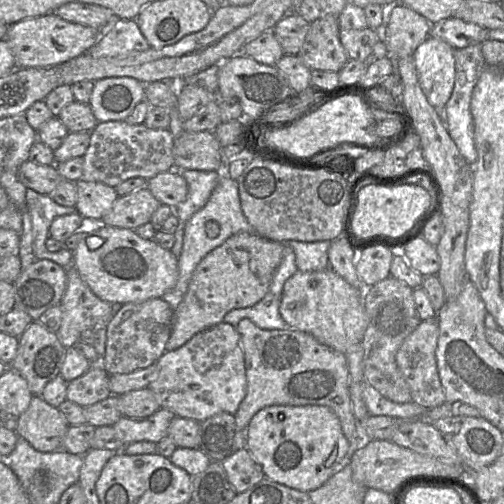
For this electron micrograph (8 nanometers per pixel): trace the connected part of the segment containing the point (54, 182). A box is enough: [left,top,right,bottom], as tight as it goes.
[17,160,63,195]

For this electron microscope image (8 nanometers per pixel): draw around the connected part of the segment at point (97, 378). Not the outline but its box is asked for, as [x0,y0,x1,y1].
[67,364,112,407]

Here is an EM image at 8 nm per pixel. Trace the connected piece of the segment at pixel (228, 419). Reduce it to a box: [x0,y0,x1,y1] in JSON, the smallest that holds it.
[199,412,238,462]

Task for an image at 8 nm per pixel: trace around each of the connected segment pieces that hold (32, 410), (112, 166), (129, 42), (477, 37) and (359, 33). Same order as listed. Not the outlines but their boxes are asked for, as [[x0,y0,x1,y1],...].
[[16,395,69,452],[81,121,174,187],[85,19,149,58],[429,17,489,49],[339,27,378,62]]

